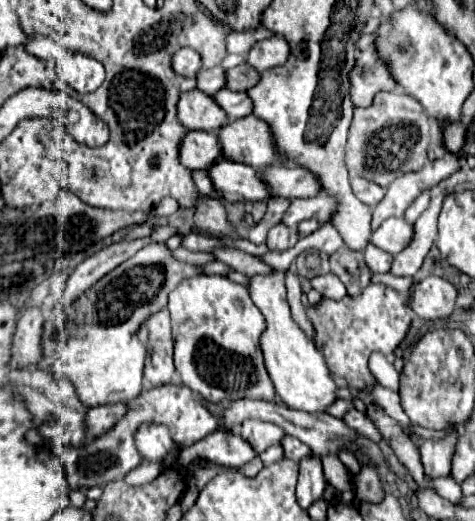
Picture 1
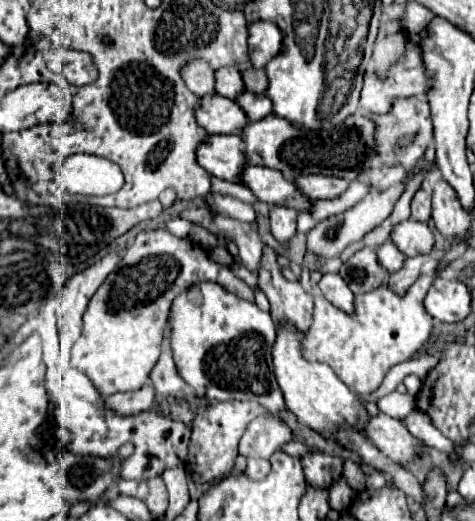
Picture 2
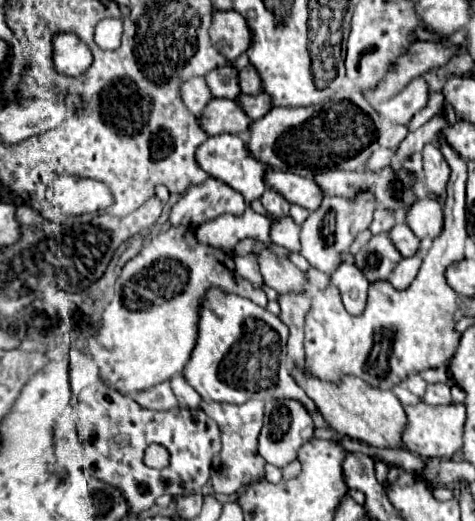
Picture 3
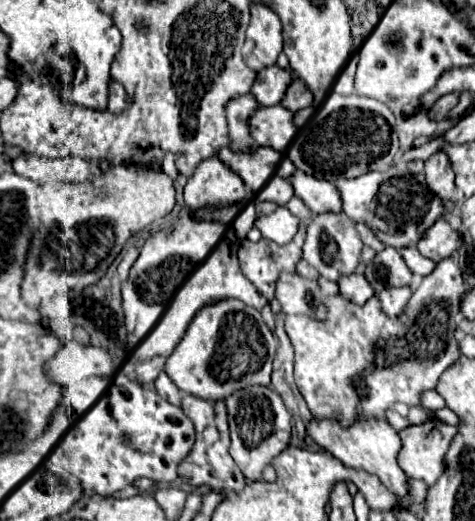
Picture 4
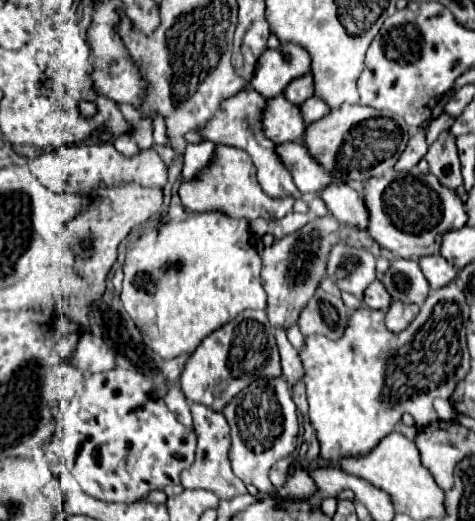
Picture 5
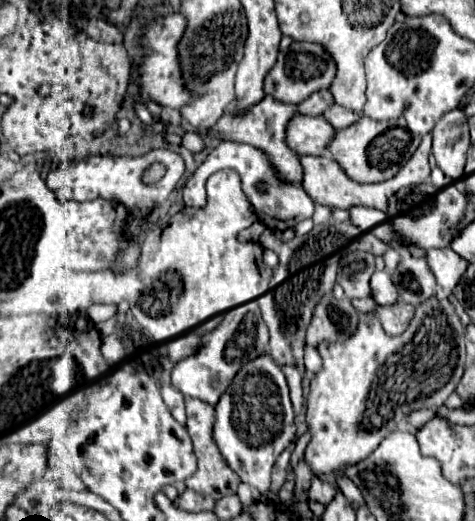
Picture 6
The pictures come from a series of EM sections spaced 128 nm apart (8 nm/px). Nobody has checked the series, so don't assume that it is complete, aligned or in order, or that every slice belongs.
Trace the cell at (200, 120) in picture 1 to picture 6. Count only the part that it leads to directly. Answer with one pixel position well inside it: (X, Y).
(307, 135)

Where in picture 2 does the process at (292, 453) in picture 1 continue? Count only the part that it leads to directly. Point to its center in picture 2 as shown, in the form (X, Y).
(321, 470)

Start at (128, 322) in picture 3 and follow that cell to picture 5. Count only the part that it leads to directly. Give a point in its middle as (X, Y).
(191, 276)

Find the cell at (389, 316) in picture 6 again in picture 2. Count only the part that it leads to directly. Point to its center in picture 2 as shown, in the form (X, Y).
(401, 282)

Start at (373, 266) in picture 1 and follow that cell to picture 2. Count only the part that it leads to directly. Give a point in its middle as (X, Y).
(390, 258)

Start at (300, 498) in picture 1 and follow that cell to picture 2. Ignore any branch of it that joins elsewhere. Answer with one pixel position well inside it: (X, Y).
(313, 510)

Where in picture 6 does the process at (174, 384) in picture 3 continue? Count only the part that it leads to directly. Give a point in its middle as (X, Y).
(174, 400)

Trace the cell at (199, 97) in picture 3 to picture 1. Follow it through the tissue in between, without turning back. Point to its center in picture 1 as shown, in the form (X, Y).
(187, 63)

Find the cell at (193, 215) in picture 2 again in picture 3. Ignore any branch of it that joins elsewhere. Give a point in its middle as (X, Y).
(281, 274)

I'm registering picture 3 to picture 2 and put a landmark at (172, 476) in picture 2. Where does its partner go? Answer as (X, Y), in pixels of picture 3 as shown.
(198, 482)

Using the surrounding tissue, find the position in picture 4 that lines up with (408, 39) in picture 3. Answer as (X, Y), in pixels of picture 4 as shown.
(429, 57)

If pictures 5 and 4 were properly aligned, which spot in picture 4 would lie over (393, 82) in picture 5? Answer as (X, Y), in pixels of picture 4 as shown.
(387, 77)

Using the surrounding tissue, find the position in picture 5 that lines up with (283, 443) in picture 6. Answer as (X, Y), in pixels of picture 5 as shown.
(286, 448)

